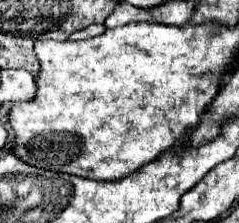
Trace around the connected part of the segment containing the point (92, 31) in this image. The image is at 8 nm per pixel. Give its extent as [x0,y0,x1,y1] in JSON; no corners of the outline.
[69,24,105,41]

